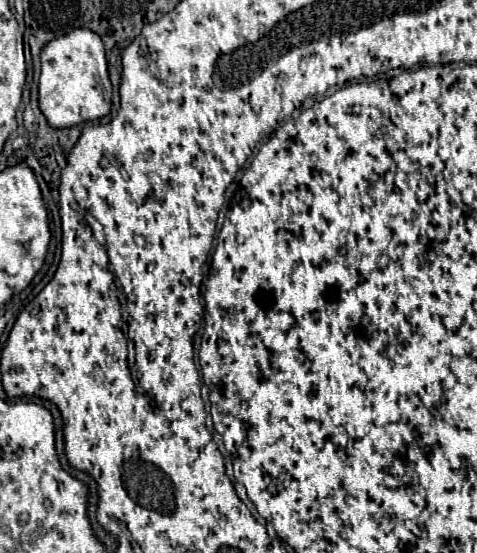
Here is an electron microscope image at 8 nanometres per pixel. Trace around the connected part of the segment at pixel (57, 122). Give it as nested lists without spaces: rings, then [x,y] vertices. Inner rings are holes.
[[[75,29],[53,39],[41,51],[39,109],[53,129],[65,129],[83,121],[95,121],[111,111],[112,85],[107,73],[103,41],[89,29]]]

